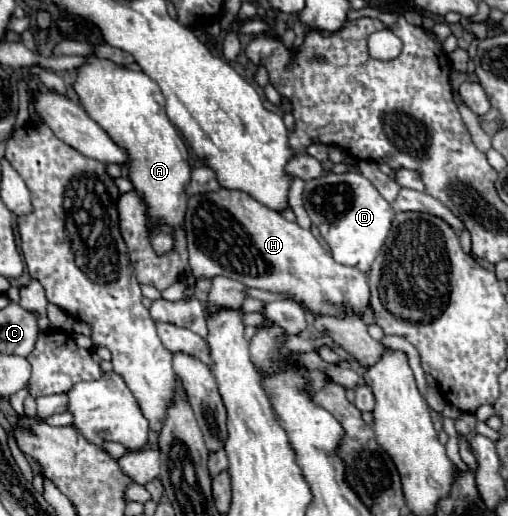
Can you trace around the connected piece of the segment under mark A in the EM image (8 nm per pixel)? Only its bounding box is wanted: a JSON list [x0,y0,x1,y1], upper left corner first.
[73,54,191,254]

